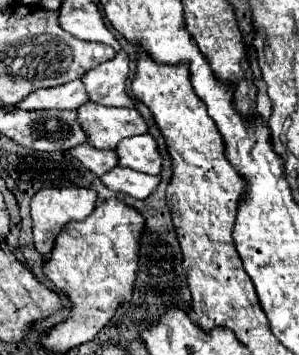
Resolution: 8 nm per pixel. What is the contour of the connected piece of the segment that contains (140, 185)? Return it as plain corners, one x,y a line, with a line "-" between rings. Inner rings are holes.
116,166
114,170
100,176
100,180
106,188
110,188
114,192
122,192
122,194
142,200
154,192
154,188
160,182
160,176
150,176
150,174
142,174
138,170

